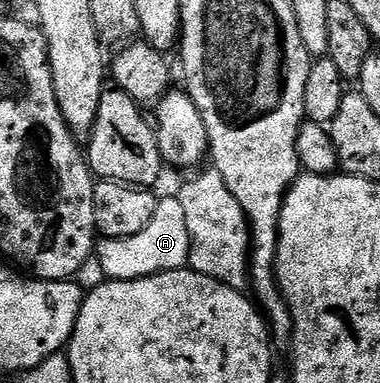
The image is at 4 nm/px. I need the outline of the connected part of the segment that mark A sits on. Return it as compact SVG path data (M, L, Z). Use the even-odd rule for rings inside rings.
M175 194L167 197L164 195L160 199L149 226L145 226L141 234L133 234L133 238L100 239L94 255L107 280L140 280L162 272L172 272L188 267L189 258L189 227L185 220L184 207Z

